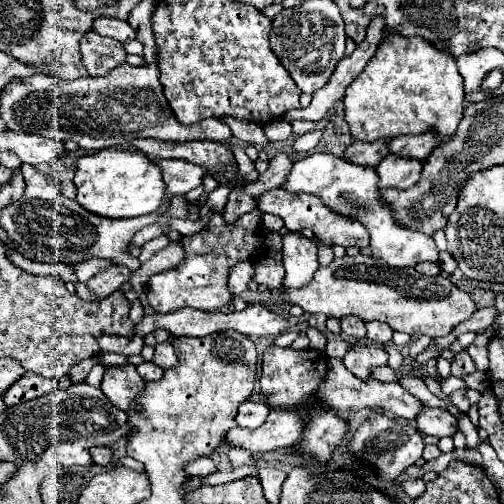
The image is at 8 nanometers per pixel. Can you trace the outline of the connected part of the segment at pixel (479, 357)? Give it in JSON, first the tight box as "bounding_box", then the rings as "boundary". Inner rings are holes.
{"bounding_box":[467,345,489,371],"boundary":[[[469,345],[469,347],[467,347],[467,353],[471,355],[473,363],[477,365],[477,371],[485,371],[485,369],[489,367],[489,361],[487,361],[487,349],[485,349],[485,347]]]}

